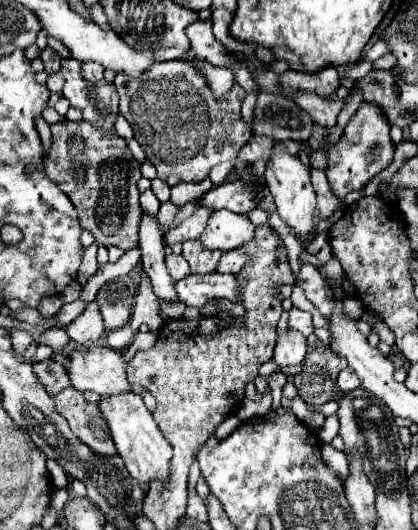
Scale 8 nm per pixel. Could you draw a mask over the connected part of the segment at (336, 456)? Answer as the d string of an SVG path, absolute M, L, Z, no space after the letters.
M329 443L322 445L322 454L324 454L324 460L328 462L328 466L340 474L340 478L346 478L348 476L348 460L346 460L346 454L336 450Z

